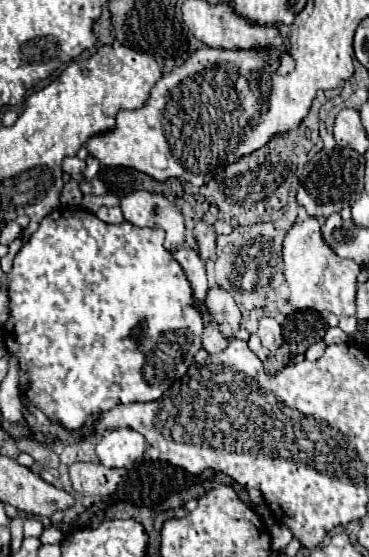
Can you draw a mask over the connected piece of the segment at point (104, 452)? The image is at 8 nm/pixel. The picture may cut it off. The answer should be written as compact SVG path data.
M108 430L96 444L96 454L106 468L130 466L134 460L142 458L144 450L146 440L134 430Z

